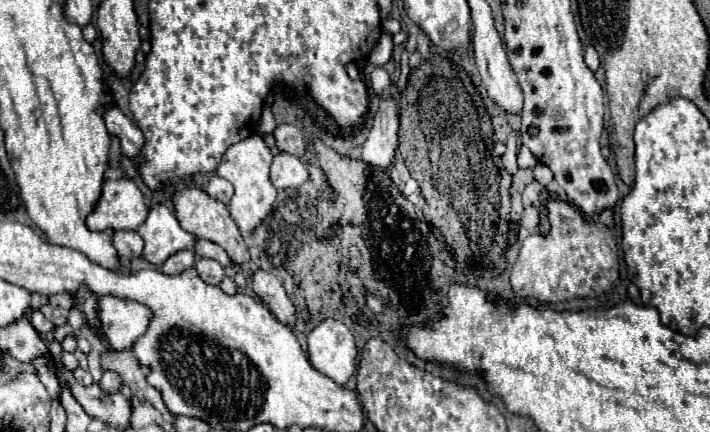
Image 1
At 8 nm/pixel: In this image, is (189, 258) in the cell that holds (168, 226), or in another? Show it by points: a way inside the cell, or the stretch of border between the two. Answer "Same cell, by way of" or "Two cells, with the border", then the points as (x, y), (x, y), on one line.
Two cells, with the border (159, 267), (173, 253), (185, 249), (192, 250)

